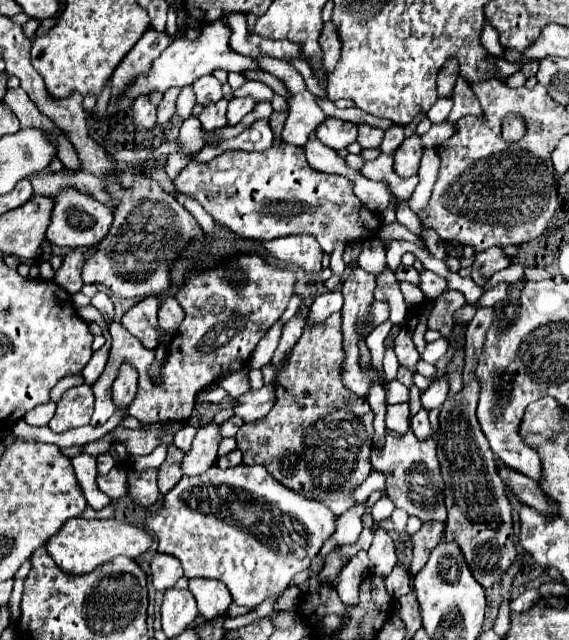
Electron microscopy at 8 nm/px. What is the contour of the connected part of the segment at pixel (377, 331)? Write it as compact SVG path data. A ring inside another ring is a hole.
M388 320L373 329L366 338L366 344L370 349L372 364L379 373L379 383L385 387L387 384L383 371L384 345L383 342L391 330L393 324Z

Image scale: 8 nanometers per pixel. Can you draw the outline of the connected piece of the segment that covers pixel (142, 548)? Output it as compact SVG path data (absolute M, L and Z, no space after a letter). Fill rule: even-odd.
M75 517L63 523L63 527L47 539L45 549L59 565L61 571L69 575L85 575L91 573L95 567L111 561L117 555L125 555L129 559L137 559L151 547L153 539L147 535L145 529L135 527L131 523L123 523L119 519L83 519Z

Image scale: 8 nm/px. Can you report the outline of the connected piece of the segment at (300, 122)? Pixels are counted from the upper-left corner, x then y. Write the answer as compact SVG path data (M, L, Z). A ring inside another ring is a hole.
M259 57L257 63L261 71L275 75L287 87L291 95L287 99L288 105L291 106L291 113L285 121L283 139L289 143L295 143L297 147L303 147L307 143L309 133L315 129L315 123L321 123L325 119L325 113L315 103L313 93L307 89L301 73L293 65L289 65L287 61L271 59L271 57L263 57L263 59Z

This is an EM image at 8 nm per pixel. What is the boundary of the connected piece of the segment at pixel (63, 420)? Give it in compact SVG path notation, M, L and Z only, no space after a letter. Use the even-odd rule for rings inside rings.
M89 385L73 387L73 391L67 391L63 399L57 403L57 411L53 415L53 421L49 421L49 427L55 433L63 433L67 429L87 425L89 417L93 413L93 391Z

